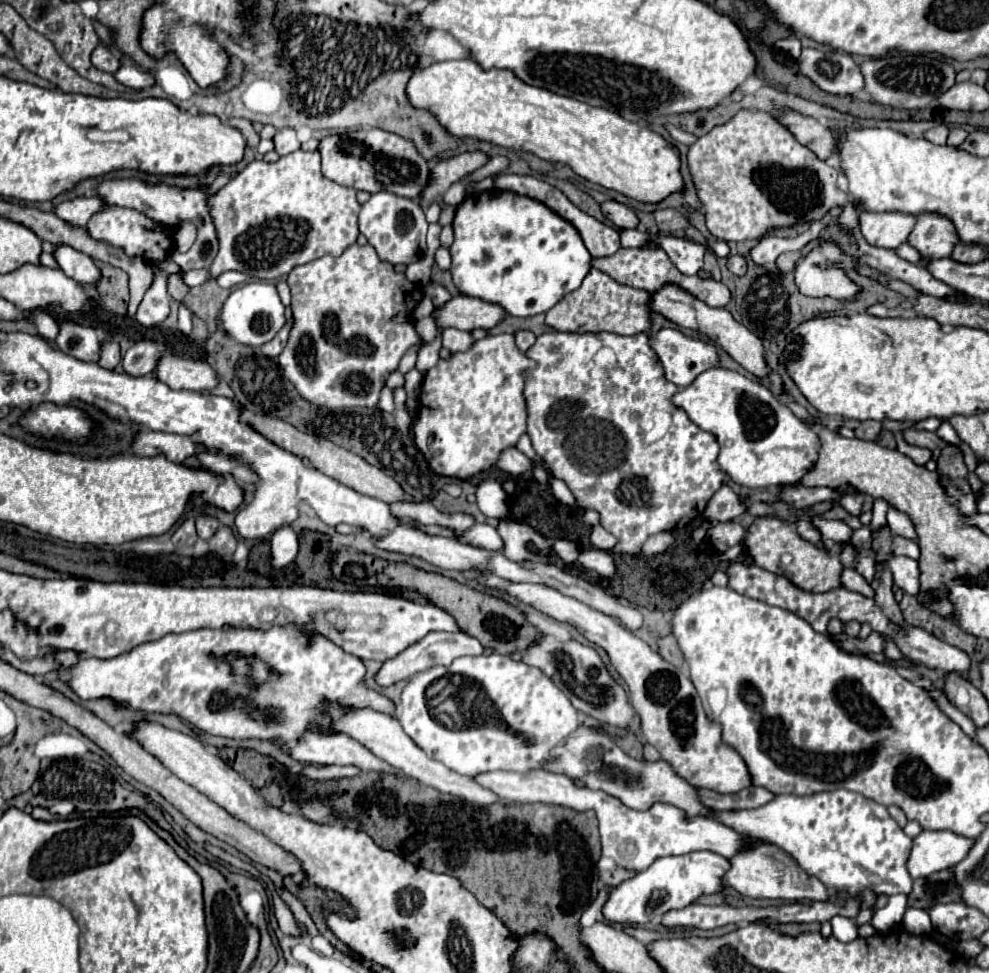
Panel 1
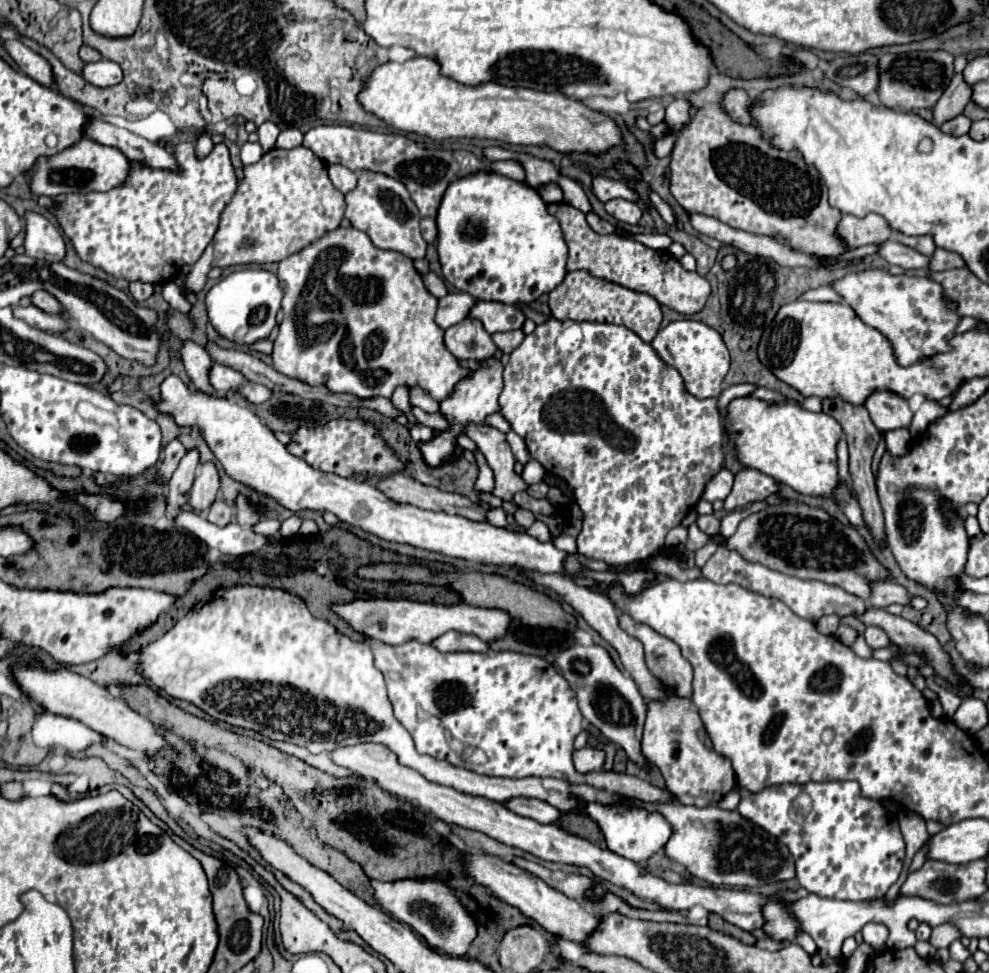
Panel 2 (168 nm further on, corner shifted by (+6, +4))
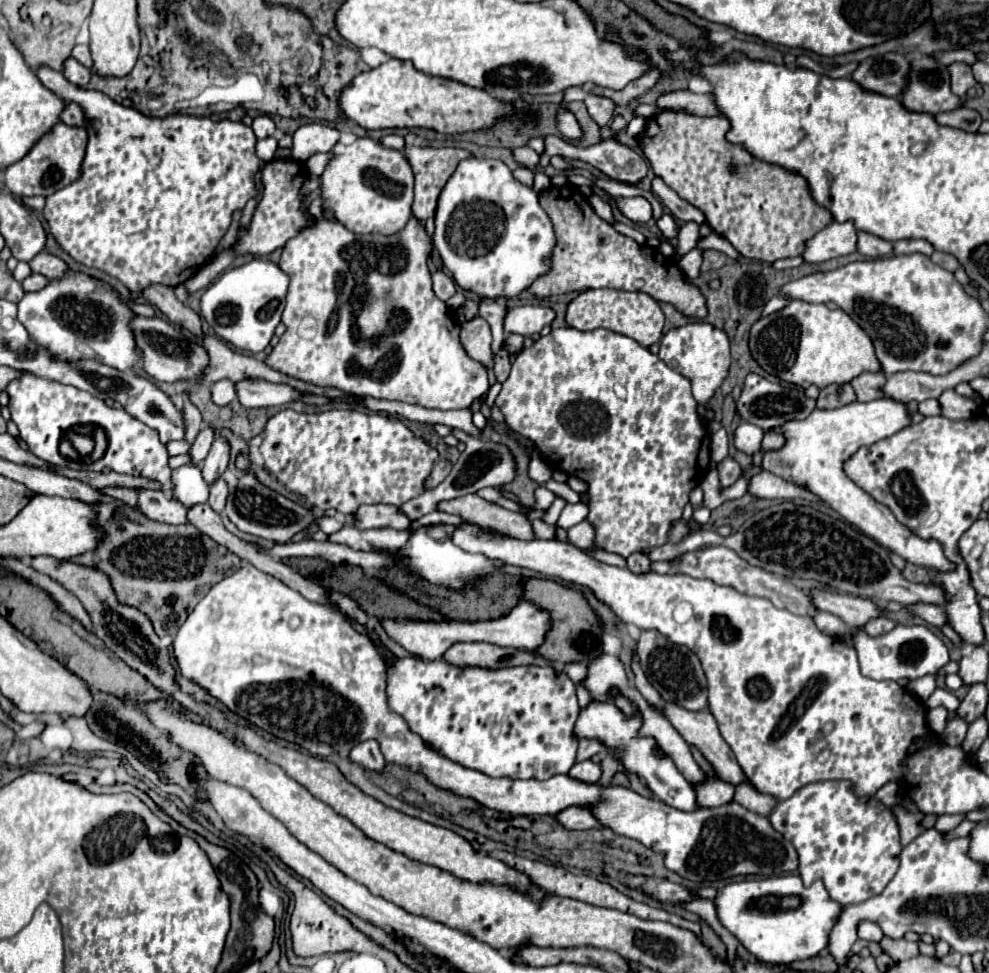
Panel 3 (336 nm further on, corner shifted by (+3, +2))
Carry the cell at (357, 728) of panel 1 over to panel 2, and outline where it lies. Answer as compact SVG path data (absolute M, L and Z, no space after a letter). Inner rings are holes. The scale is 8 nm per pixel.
M509 798L505 802L505 808L509 808L511 812L515 812L519 816L533 818L543 824L553 824L561 816L561 812L557 808L553 808L549 802L537 800L537 798Z

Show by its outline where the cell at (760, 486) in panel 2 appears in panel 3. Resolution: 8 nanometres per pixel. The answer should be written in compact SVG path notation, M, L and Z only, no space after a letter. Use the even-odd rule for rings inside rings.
M726 456L722 462L718 462L718 474L720 474L720 484L726 488L736 482L736 478L742 474L742 468L734 458Z

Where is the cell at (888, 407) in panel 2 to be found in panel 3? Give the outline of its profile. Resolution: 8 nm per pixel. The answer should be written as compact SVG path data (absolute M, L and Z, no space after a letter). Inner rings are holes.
M862 372L850 384L860 402L870 402L870 400L880 398L880 394L876 394L876 386L880 386L880 382L886 382L884 372Z

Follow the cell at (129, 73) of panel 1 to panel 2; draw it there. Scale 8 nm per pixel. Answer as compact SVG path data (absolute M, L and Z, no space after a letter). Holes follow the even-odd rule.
M99 60L93 64L87 64L83 68L83 78L99 88L107 88L107 86L115 86L123 80L123 70L117 62L111 60Z

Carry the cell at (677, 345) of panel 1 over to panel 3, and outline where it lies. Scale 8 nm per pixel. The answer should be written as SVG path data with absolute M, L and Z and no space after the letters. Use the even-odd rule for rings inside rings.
M686 324L680 328L670 330L662 340L660 340L660 352L658 352L660 360L664 360L672 370L676 370L678 374L682 374L684 378L690 380L692 384L692 394L696 398L696 402L706 404L714 390L722 384L722 380L728 374L730 368L730 344L728 344L728 336L714 328L712 324Z

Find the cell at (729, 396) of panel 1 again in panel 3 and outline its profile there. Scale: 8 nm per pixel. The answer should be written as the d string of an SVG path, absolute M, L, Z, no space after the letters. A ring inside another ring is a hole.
M880 398L872 402L852 402L834 410L816 408L806 420L788 422L788 426L780 428L788 442L784 450L776 450L776 454L764 454L762 468L776 476L782 476L788 482L806 484L810 492L818 494L846 522L850 522L862 534L876 540L880 546L898 554L906 562L912 562L932 572L952 572L956 564L944 556L944 548L938 540L926 540L908 530L902 522L896 520L888 506L876 502L870 494L864 494L864 490L860 490L860 486L856 486L842 470L844 458L850 458L860 446L872 446L874 442L884 440L910 424L912 414L908 412L908 404L890 398Z

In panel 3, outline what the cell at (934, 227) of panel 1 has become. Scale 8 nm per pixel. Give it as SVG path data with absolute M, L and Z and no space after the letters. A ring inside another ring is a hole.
M898 240L892 244L894 254L912 254L912 252L922 252L922 254L932 254L934 248L926 240Z

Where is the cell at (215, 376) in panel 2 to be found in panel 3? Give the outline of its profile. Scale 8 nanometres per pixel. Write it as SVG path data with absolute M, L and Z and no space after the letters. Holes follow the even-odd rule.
M240 380L236 384L238 400L246 408L262 408L262 406L284 406L300 396L308 396L310 392L292 388L290 384L272 384L266 380Z

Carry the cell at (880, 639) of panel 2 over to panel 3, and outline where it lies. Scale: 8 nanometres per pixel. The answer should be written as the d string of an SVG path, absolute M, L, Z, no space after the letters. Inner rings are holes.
M876 616L876 618L872 618L870 622L866 622L866 626L864 626L864 630L868 630L868 634L886 634L888 630L892 630L896 624L890 620L890 618L886 618L886 616Z

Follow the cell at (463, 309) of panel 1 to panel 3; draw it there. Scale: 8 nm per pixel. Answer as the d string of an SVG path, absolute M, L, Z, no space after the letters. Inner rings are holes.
M518 306L508 310L508 318L504 320L504 330L506 334L522 334L522 336L532 336L538 334L544 326L552 324L556 318L556 312L546 306Z

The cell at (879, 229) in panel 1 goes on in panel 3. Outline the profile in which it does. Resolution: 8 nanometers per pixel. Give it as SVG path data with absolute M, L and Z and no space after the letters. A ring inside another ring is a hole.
M832 222L818 234L814 234L810 240L804 244L802 258L804 262L816 264L816 262L826 262L830 258L846 256L856 250L856 228L852 222Z

